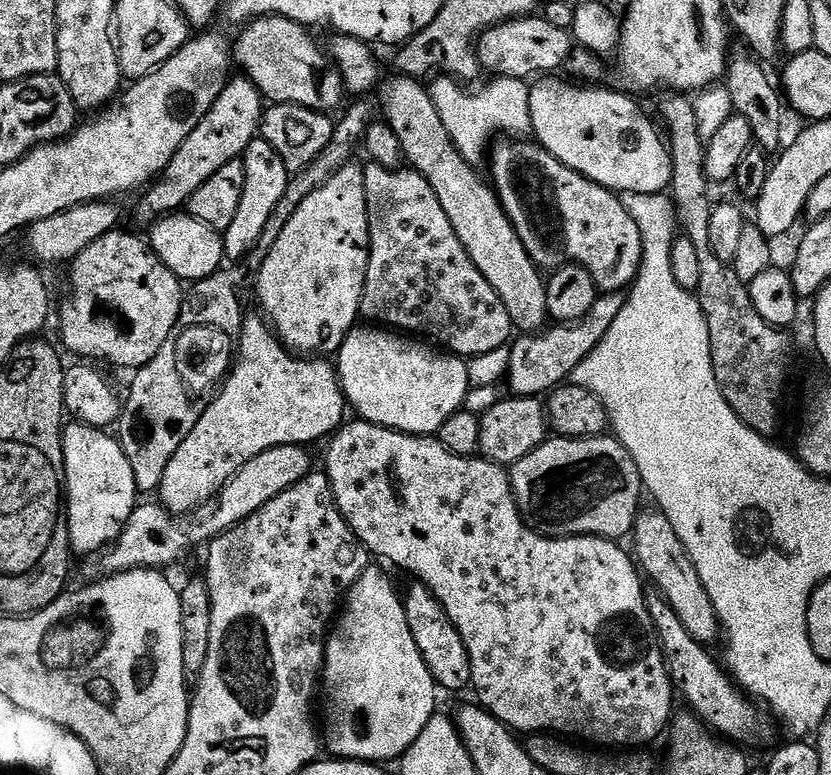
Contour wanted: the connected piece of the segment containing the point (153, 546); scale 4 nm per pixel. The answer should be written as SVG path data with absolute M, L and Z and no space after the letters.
M283 444L258 454L258 458L250 458L250 462L246 462L246 466L242 466L242 470L238 470L230 482L226 482L211 505L213 508L209 516L192 514L187 518L177 518L159 502L137 503L115 544L83 557L84 565L80 568L81 574L85 576L83 579L88 582L104 580L116 572L134 568L167 569L167 564L182 559L195 544L207 545L223 532L229 532L236 524L250 518L250 514L262 510L266 502L290 490L290 486L302 482L302 478L306 478L314 468L312 456L308 452L311 451L307 447L298 444Z

